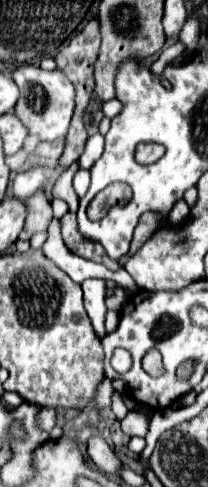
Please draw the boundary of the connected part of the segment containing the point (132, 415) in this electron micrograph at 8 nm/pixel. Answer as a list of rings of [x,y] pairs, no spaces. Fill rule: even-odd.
[[[128,412],[126,418],[122,420],[122,432],[128,436],[142,436],[144,438],[148,434],[150,418],[142,412]]]

